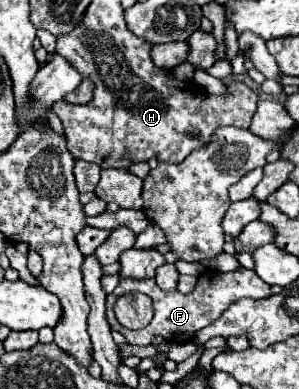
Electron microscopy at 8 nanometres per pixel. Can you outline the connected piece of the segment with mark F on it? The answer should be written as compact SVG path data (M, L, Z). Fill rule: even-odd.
M236 269L236 271L230 271L230 273L220 273L220 271L206 271L198 277L198 283L194 287L192 293L184 295L180 293L178 289L174 291L162 291L154 279L148 279L148 281L120 281L120 285L106 297L106 317L108 317L108 323L114 331L120 331L128 343L132 345L150 345L152 343L152 337L160 335L164 337L168 343L186 343L186 341L192 341L196 337L196 333L204 327L208 327L210 323L214 323L234 301L242 299L242 297L250 297L250 299L264 299L264 297L270 297L272 291L270 287L260 281L260 277L256 277L256 273L252 269ZM128 291L140 291L140 293L146 293L152 303L154 303L154 319L150 321L148 327L144 327L142 331L130 331L130 329L124 329L116 315L114 315L114 303L120 295L126 295Z

